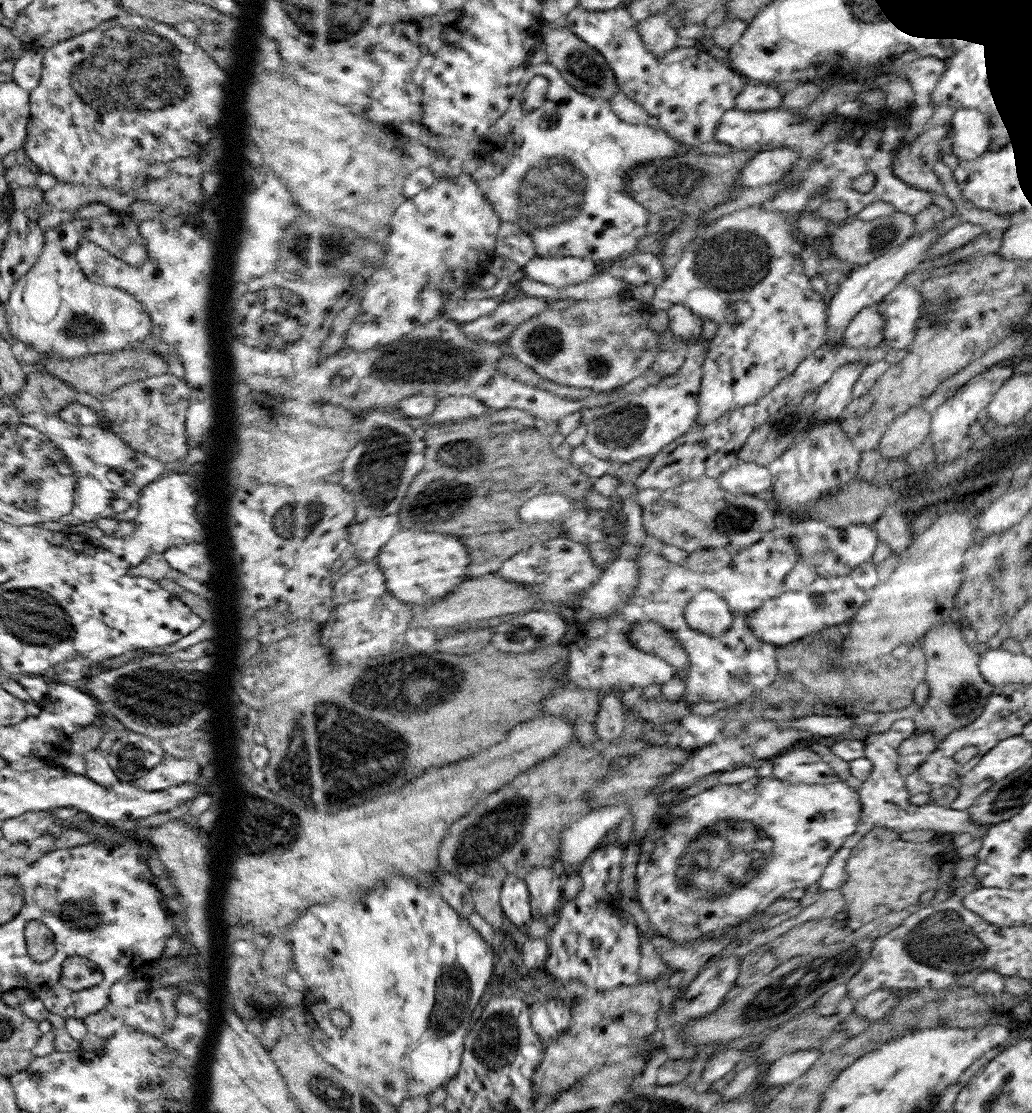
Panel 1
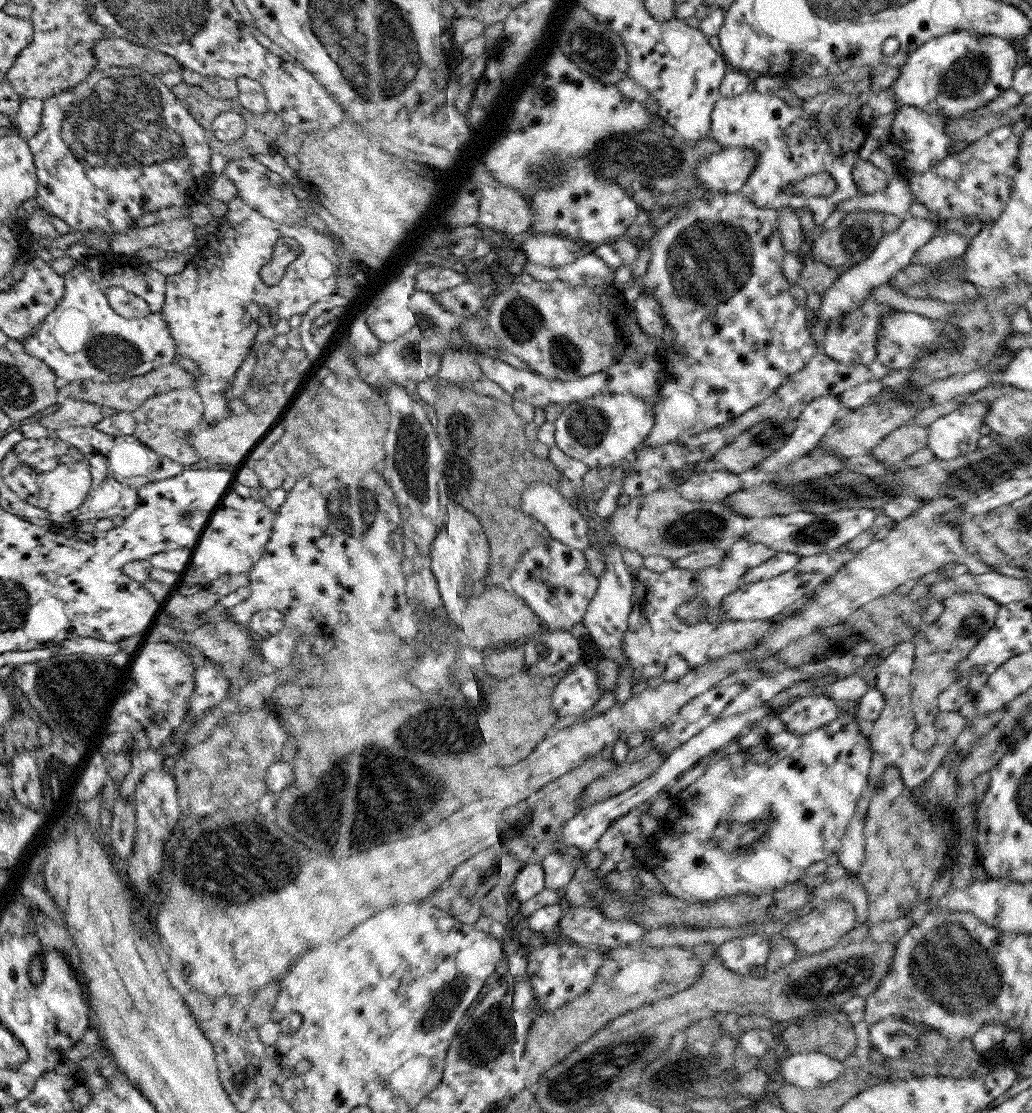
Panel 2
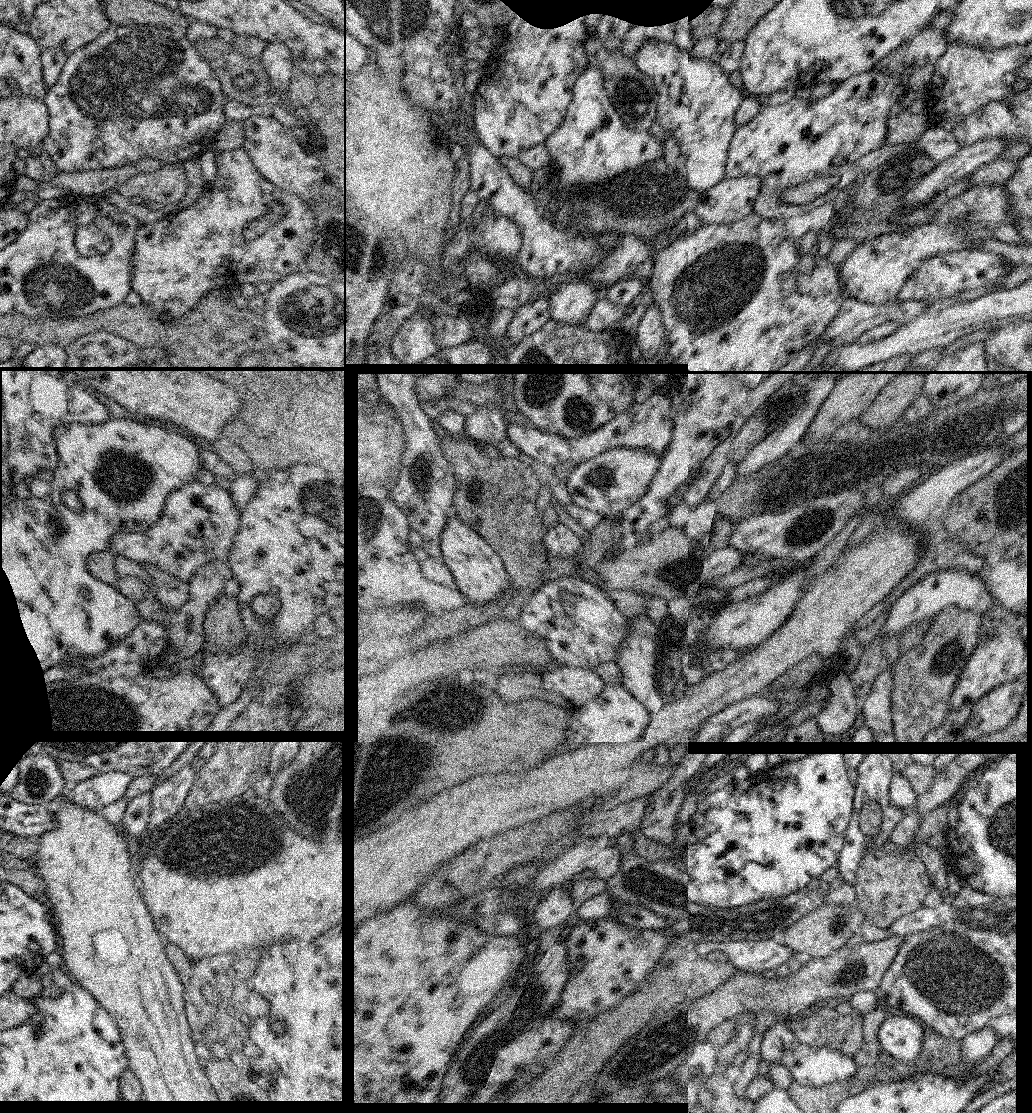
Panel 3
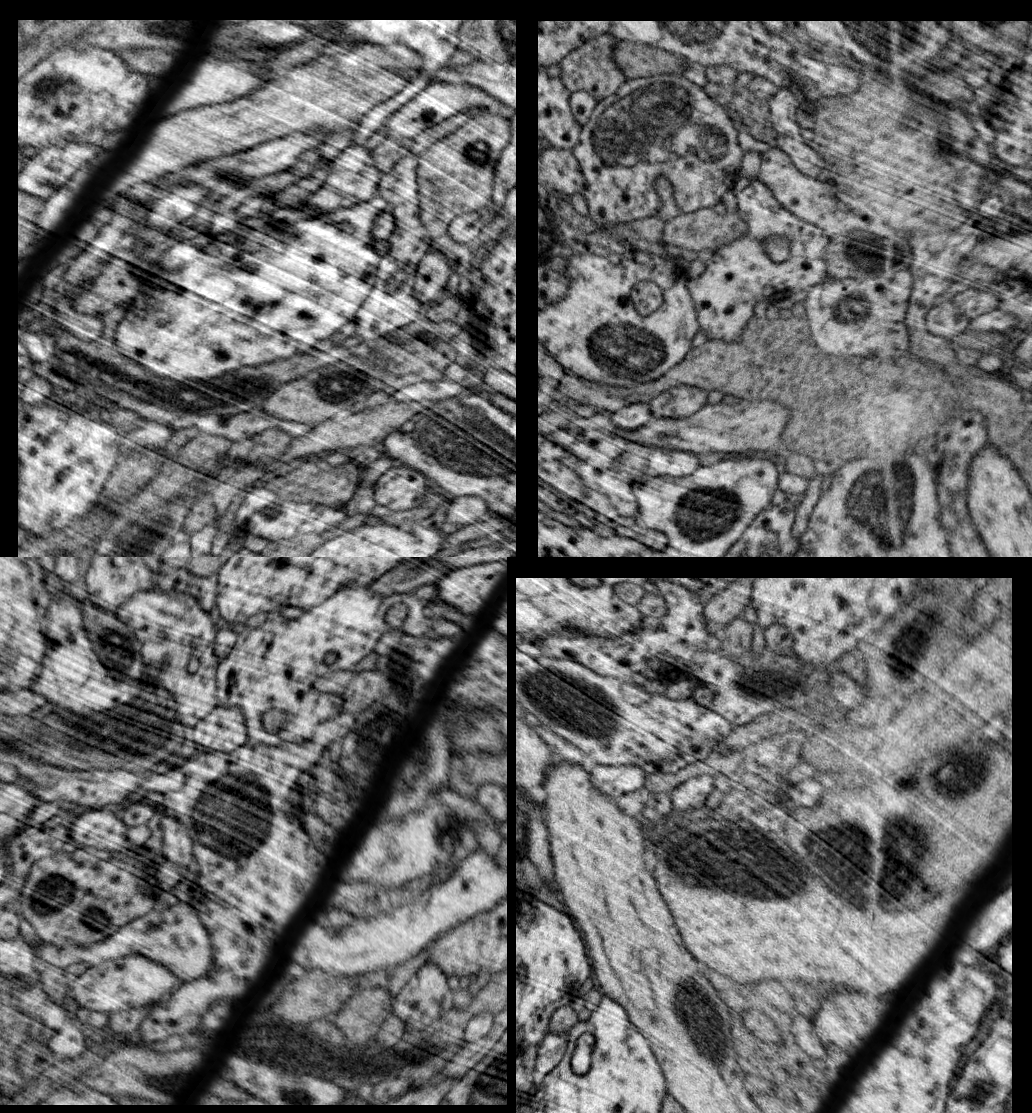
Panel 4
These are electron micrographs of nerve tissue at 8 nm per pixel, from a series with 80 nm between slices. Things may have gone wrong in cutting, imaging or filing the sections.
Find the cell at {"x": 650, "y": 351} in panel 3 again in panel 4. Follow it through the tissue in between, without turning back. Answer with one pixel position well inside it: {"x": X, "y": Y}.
{"x": 178, "y": 847}

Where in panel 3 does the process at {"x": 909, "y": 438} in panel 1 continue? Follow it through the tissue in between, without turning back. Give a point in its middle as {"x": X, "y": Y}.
{"x": 906, "y": 389}

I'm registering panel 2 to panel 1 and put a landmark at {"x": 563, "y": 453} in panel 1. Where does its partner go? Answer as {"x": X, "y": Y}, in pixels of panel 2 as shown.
{"x": 541, "y": 443}

